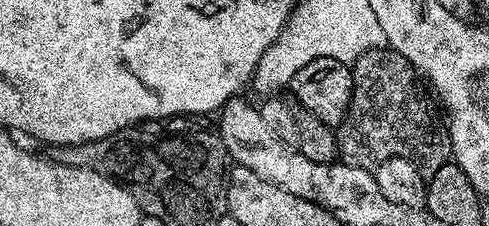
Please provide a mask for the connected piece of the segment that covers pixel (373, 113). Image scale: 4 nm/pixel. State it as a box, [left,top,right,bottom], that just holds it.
[337,48,452,178]

